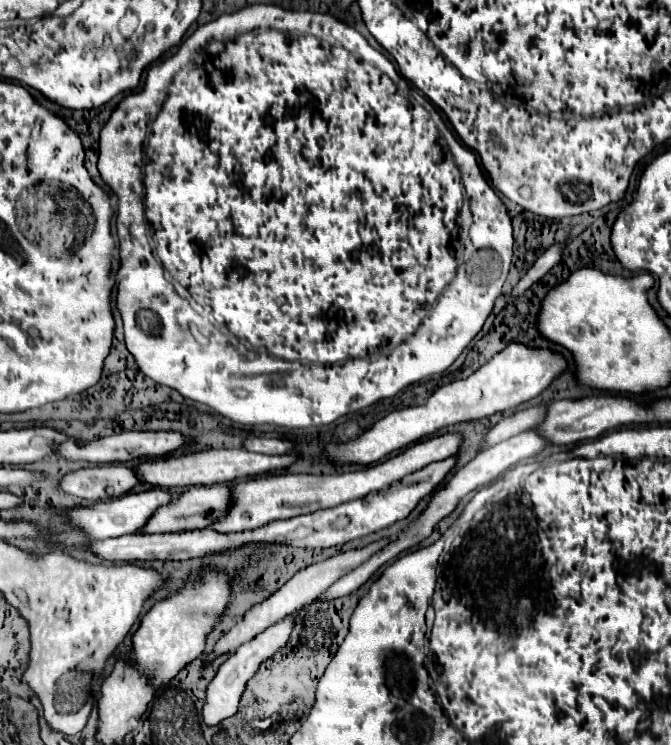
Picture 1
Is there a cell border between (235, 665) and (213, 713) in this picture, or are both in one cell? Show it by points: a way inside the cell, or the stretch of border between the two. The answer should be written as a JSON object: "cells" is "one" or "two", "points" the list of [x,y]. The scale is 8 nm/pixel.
{"cells":"one","points":[[220,688]]}

